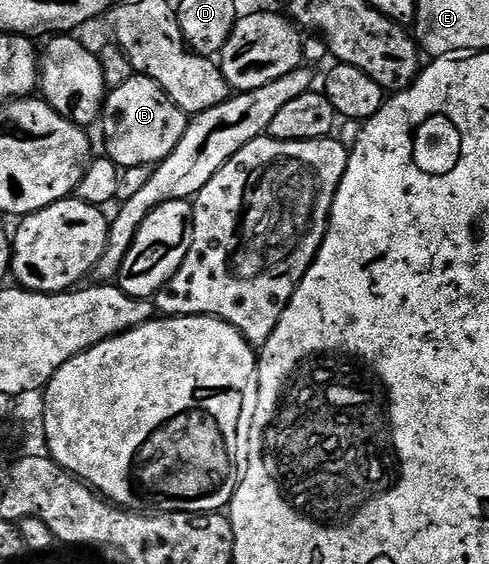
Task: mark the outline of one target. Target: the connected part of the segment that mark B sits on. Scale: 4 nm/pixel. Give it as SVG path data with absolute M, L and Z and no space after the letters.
M134 73L118 88L111 90L102 104L100 128L106 142L105 154L120 169L157 165L170 156L176 145L180 145L187 122L186 112L170 100L168 93L164 93L156 81L147 75Z

